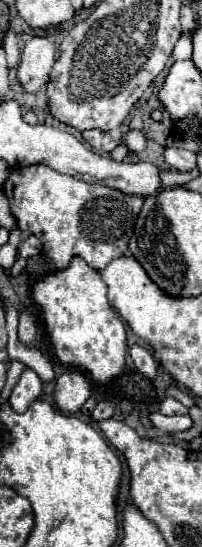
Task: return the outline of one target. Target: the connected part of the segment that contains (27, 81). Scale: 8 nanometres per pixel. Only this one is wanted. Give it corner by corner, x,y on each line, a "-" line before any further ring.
31,37
21,53
17,79
29,93
39,91
49,81
49,71
55,63
55,45
47,37

